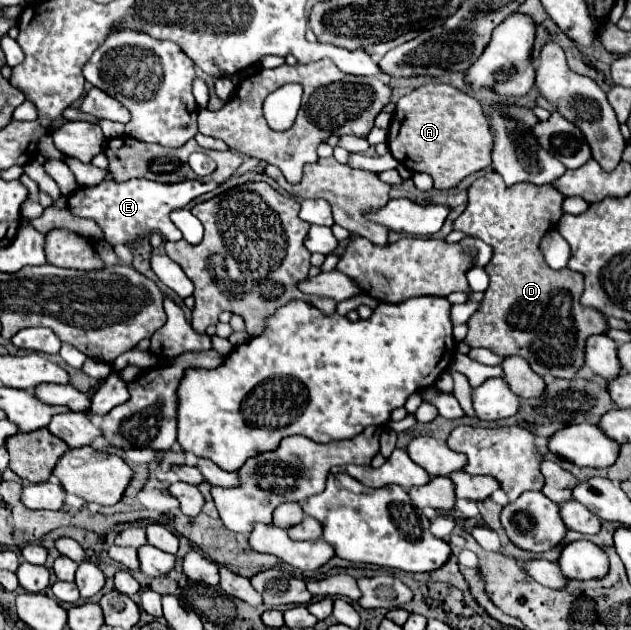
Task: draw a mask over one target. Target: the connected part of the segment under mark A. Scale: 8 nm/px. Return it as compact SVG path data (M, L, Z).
M428 83L404 95L388 129L388 149L410 171L428 173L436 189L456 187L470 173L490 165L492 133L480 103L452 85Z

